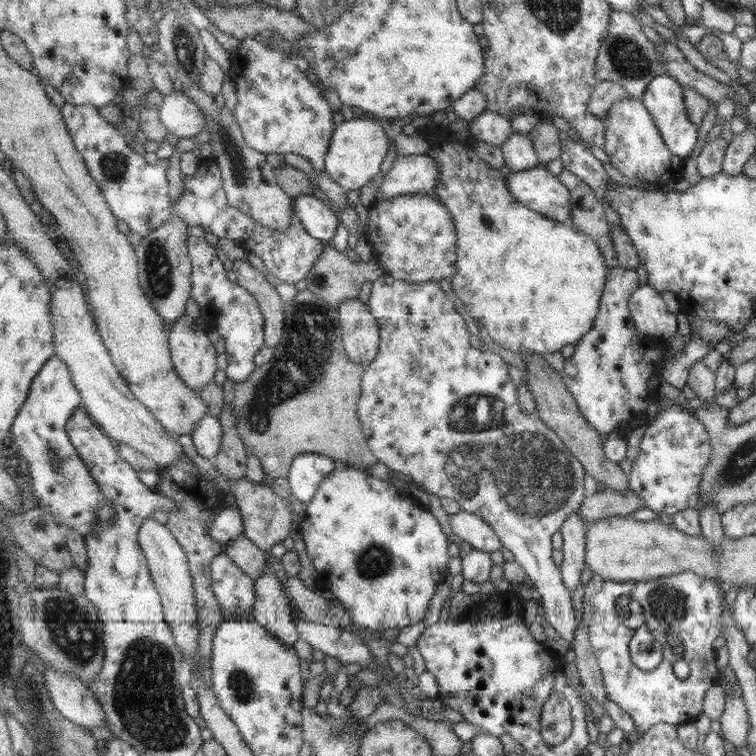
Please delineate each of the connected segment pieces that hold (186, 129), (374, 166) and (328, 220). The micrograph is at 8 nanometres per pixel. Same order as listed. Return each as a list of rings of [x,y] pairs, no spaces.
[[[182,91],[164,95],[159,109],[159,118],[168,128],[169,134],[178,139],[193,138],[208,126],[205,112],[196,102]]]
[[[365,118],[345,121],[336,125],[334,130],[326,158],[326,171],[343,188],[349,191],[359,190],[381,173],[381,166],[387,158],[387,150],[389,150],[389,140],[383,126],[378,122]]]
[[[303,194],[295,199],[294,210],[309,234],[325,242],[335,238],[339,228],[338,214],[328,203],[314,194]]]

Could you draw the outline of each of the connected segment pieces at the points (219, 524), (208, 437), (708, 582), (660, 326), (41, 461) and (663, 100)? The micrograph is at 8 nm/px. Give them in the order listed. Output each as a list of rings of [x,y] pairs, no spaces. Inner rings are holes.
[[[239,505],[229,506],[209,522],[209,535],[217,542],[228,543],[245,534],[245,525]]]
[[[205,415],[191,434],[198,454],[207,460],[215,461],[219,450],[223,447],[223,431],[219,418]]]
[[[685,570],[679,574],[657,577],[643,582],[625,581],[613,582],[603,580],[600,576],[591,573],[589,582],[585,584],[583,598],[581,598],[581,612],[588,641],[593,649],[598,669],[601,673],[606,696],[611,699],[621,710],[624,710],[637,727],[638,734],[646,732],[656,722],[666,722],[677,726],[683,722],[693,723],[695,718],[702,713],[702,702],[705,691],[719,680],[719,671],[715,668],[715,649],[711,642],[722,634],[721,616],[721,590],[718,584],[709,578],[699,576],[694,572]],[[620,596],[629,596],[637,601],[642,610],[644,625],[648,628],[649,634],[662,644],[662,659],[653,671],[639,670],[630,659],[628,653],[628,642],[633,636],[633,629],[625,627],[617,619],[613,604]],[[671,633],[677,636],[682,646],[682,654],[673,654],[670,646],[666,644],[666,636]],[[677,659],[684,660],[689,668],[689,675],[686,678],[675,677],[671,664]]]
[[[639,284],[628,298],[627,308],[638,333],[656,340],[666,340],[675,334],[676,310],[665,306],[660,292],[649,285]]]
[[[57,355],[52,356],[33,381],[28,400],[17,415],[11,434],[29,464],[32,488],[40,501],[39,508],[55,516],[63,531],[75,528],[85,538],[95,532],[97,522],[100,522],[95,514],[96,509],[111,504],[108,504],[107,497],[68,435],[68,422],[83,404],[68,364]]]
[[[669,75],[654,76],[647,83],[646,89],[639,101],[641,106],[647,110],[647,114],[651,116],[651,120],[653,120],[654,125],[657,127],[667,150],[671,154],[685,160],[691,150],[693,150],[693,146],[695,146],[698,127],[687,119],[683,105],[682,86]]]

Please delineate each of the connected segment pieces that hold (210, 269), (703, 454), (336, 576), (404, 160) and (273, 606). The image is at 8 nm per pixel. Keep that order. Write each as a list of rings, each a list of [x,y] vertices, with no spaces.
[[[188,239],[188,248],[192,260],[192,298],[205,314],[211,314],[216,321],[217,331],[225,340],[225,353],[228,366],[225,369],[227,378],[236,383],[246,381],[255,369],[256,354],[266,345],[264,312],[256,295],[251,294],[236,281],[227,278],[223,262],[217,258],[215,248],[207,248],[207,240]]]
[[[681,405],[659,407],[653,423],[647,426],[640,441],[639,454],[631,462],[628,488],[641,498],[643,508],[655,514],[672,516],[685,509],[697,509],[701,470],[709,456],[708,431]]]
[[[346,464],[338,465],[333,474],[321,484],[315,498],[307,504],[306,508],[304,513],[299,516],[298,532],[304,540],[307,555],[317,572],[316,587],[331,592],[334,599],[339,600],[344,605],[356,625],[363,626],[366,630],[391,632],[413,626],[413,624],[417,624],[417,622],[421,622],[425,618],[425,614],[429,610],[429,604],[433,601],[433,597],[437,595],[441,580],[443,580],[443,576],[445,576],[445,572],[449,568],[449,560],[451,560],[451,556],[449,556],[451,552],[449,550],[449,540],[447,540],[445,532],[441,530],[441,524],[437,522],[437,518],[431,512],[427,512],[427,508],[421,508],[421,505],[415,504],[415,500],[411,496],[403,496],[391,482],[371,476],[367,469]]]
[[[397,155],[384,175],[381,195],[387,199],[412,194],[434,194],[440,184],[440,168],[429,155]]]
[[[267,567],[264,575],[255,579],[257,602],[254,618],[261,626],[267,627],[281,642],[293,646],[300,638],[300,632],[291,615],[290,600],[287,598],[281,580],[275,576],[273,568]]]

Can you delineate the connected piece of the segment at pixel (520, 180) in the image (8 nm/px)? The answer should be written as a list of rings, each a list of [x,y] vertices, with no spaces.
[[[537,163],[532,169],[510,171],[505,180],[517,202],[565,226],[570,224],[569,191],[542,164]]]

